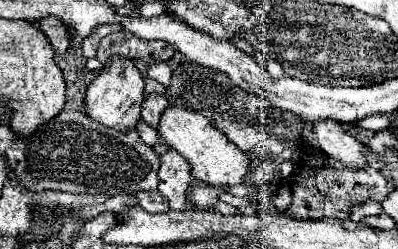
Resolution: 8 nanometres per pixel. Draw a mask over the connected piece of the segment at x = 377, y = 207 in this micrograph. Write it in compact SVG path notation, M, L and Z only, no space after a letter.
M368 200L368 202L364 202L364 204L358 204L358 206L354 206L354 208L350 210L350 220L354 220L354 222L360 222L362 218L366 218L366 216L372 216L372 214L382 214L382 204L374 202L374 200Z

